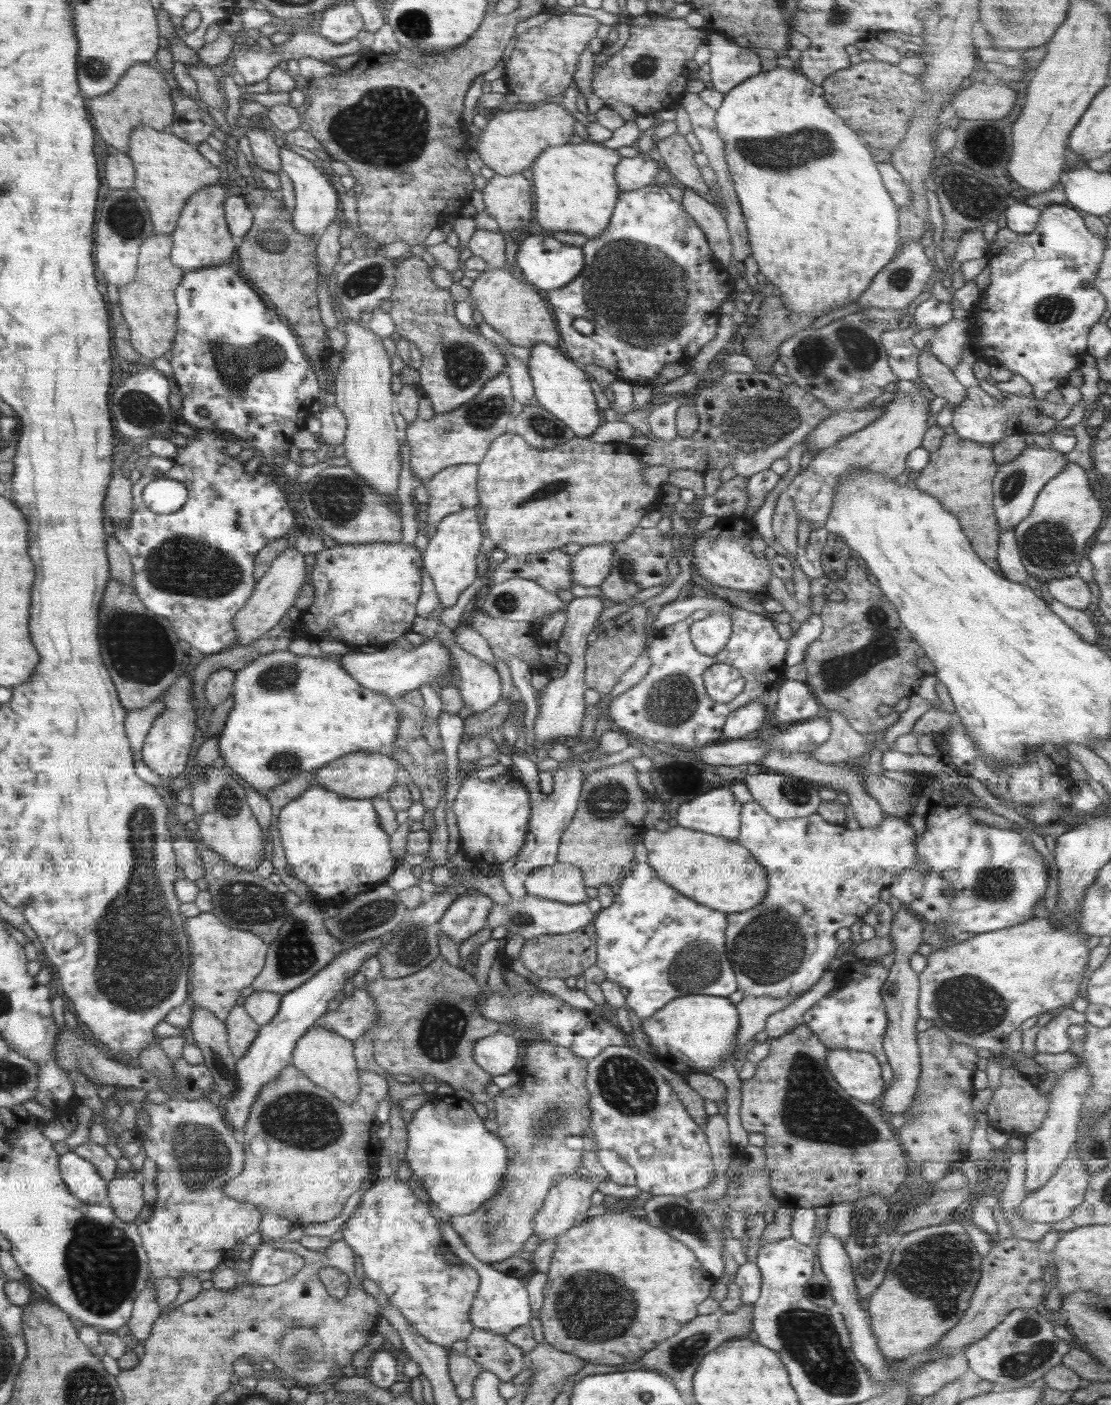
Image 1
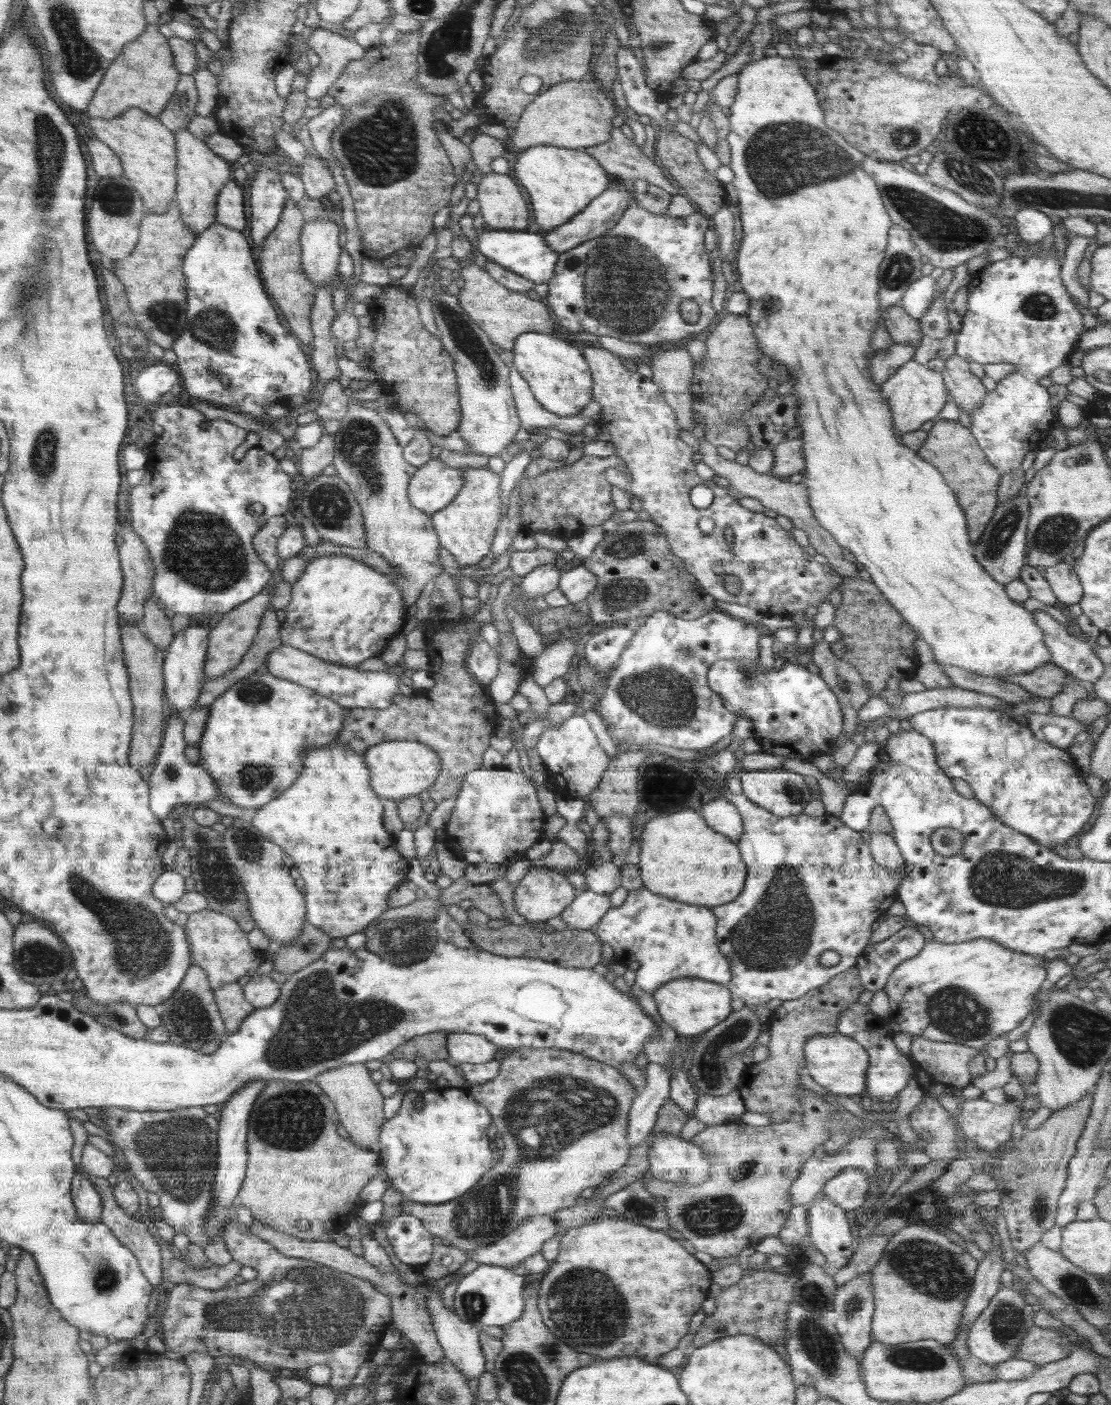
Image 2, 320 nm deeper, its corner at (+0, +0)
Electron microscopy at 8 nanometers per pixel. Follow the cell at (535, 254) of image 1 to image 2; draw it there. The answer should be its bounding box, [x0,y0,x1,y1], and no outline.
[475,229,560,285]

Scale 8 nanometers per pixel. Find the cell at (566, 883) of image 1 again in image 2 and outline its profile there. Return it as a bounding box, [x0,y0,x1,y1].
[514,865,581,922]

